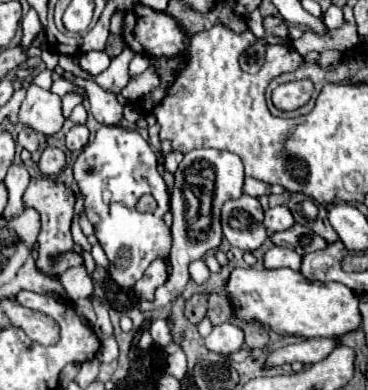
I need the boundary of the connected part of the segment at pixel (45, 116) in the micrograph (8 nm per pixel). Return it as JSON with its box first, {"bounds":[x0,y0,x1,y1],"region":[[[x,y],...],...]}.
{"bounds":[18,85,64,137],"region":[[[30,85],[26,99],[20,105],[18,113],[20,123],[32,127],[34,131],[50,137],[62,129],[64,115],[62,115],[62,101],[58,95],[40,89],[38,85]]]}

